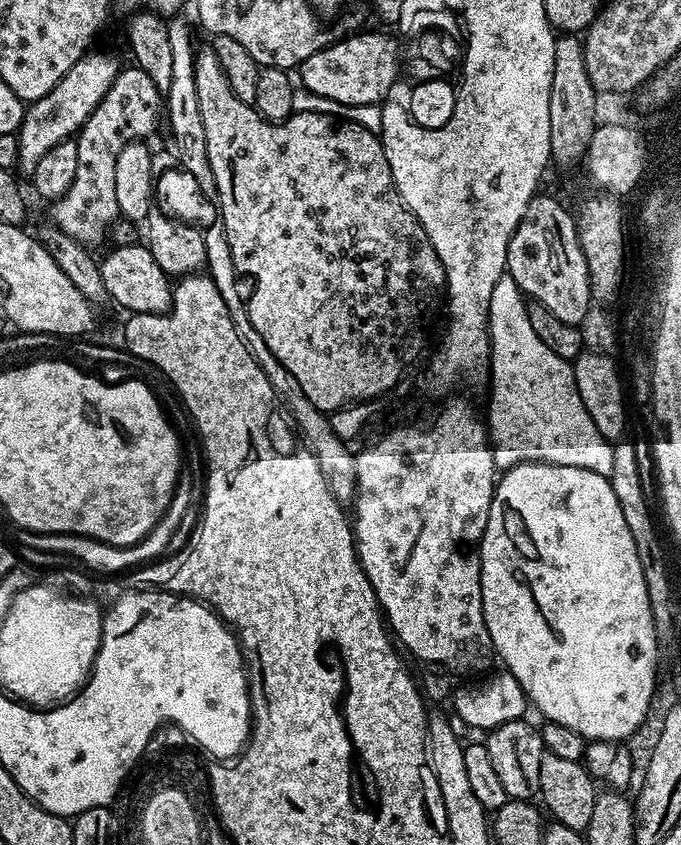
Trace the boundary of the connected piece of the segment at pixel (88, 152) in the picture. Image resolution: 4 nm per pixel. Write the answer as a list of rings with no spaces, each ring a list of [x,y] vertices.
[[[135,66],[120,69],[114,86],[106,92],[106,98],[86,118],[75,137],[78,146],[78,171],[70,190],[62,198],[51,201],[51,223],[56,224],[71,238],[85,246],[105,243],[109,228],[120,216],[118,197],[114,194],[114,165],[118,154],[127,144],[147,141],[148,135],[162,124],[162,89],[146,74],[146,70]]]

